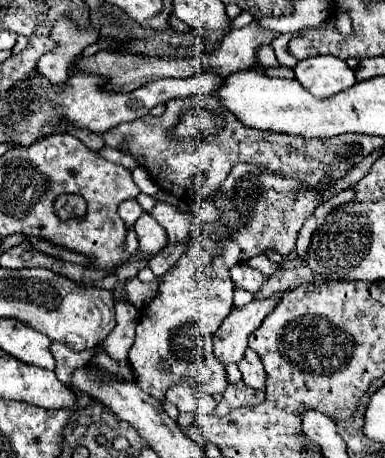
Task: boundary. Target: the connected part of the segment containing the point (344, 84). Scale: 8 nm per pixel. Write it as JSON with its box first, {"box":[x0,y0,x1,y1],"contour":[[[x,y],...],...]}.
{"box":[293,56,355,98],"contour":[[[315,56],[297,62],[293,68],[295,78],[317,98],[333,98],[335,94],[351,88],[355,80],[355,72],[335,56]]]}

